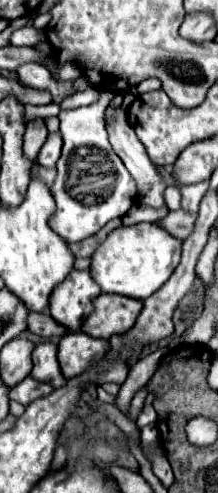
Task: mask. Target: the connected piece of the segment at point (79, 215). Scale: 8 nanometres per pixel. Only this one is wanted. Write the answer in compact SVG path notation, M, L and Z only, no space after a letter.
M100 92L98 102L82 108L60 110L58 114L64 146L56 164L58 174L50 188L56 202L50 228L66 242L80 242L96 234L112 218L122 218L136 198L136 184L122 160L112 150L104 126L104 110L112 98L114 94Z

